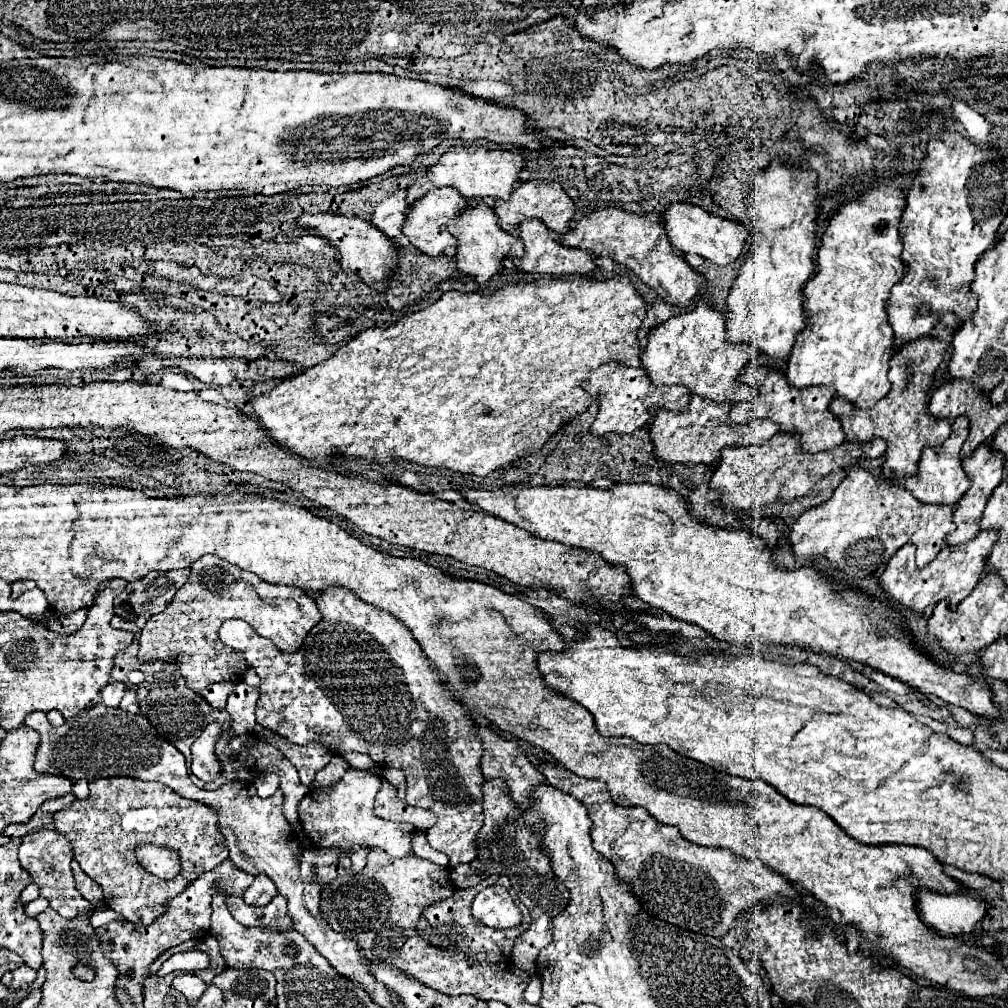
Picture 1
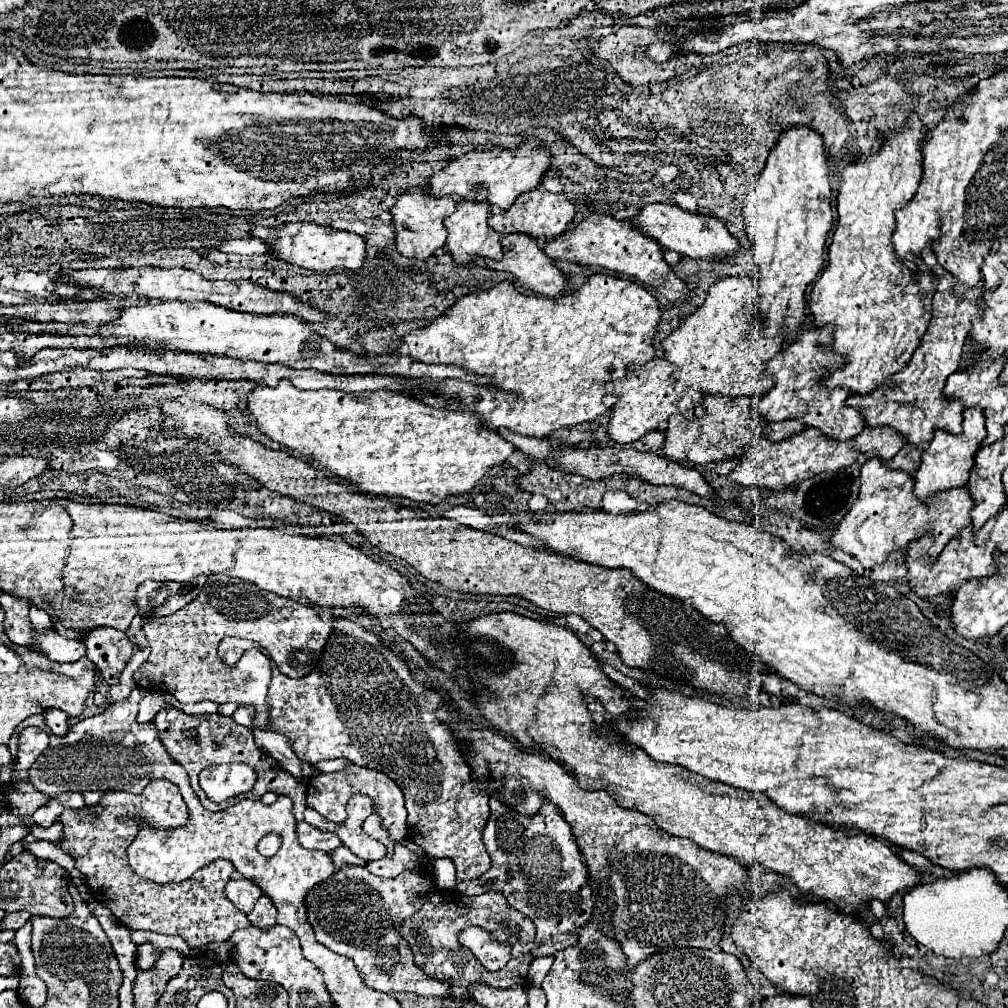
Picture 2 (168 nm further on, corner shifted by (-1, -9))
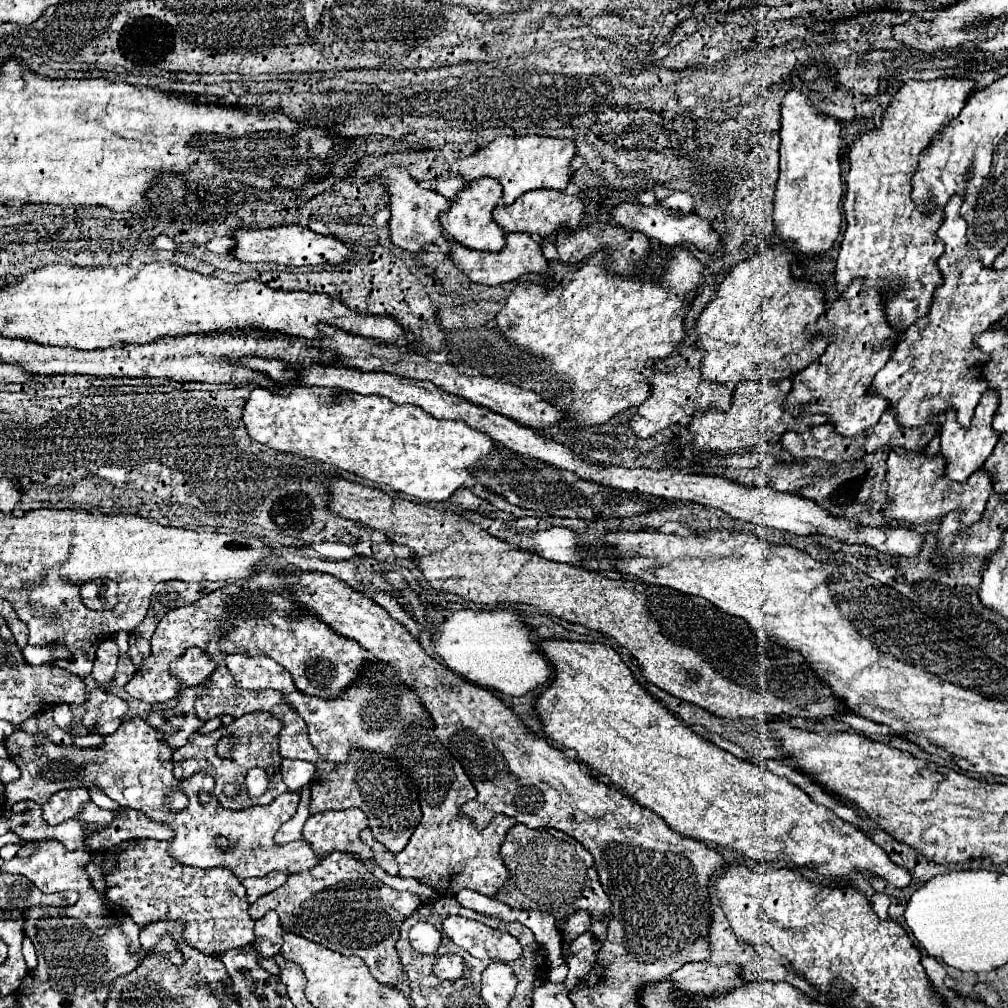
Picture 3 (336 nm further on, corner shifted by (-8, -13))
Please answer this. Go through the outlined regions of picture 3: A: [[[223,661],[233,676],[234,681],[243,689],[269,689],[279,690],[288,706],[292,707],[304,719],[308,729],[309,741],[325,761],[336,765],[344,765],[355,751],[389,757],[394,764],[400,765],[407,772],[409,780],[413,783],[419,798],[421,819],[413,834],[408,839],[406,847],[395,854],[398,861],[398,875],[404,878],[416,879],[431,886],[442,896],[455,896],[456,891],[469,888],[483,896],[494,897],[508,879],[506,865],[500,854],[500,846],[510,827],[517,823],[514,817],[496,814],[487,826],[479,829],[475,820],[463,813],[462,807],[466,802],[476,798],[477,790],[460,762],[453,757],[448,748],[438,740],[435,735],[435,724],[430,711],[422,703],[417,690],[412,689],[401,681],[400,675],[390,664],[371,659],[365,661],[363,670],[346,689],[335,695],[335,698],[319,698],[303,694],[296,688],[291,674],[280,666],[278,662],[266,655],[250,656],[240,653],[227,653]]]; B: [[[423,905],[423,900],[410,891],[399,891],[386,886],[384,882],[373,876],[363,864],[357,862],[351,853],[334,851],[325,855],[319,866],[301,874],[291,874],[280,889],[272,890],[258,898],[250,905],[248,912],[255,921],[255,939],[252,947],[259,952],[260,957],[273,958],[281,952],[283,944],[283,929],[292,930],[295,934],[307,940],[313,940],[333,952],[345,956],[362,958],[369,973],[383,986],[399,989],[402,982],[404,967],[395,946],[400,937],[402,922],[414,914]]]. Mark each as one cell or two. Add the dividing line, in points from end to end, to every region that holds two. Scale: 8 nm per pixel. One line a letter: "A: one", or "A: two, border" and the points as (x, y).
A: one
B: two, border (255, 921), (272, 910), (279, 917), (279, 922), (283, 928)

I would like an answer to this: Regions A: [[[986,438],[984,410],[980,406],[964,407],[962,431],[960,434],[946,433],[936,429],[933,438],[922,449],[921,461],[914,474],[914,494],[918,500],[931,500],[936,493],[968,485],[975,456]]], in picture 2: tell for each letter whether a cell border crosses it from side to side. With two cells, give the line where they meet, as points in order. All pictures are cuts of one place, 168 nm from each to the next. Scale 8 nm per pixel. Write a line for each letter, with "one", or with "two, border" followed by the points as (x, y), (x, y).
A: one

